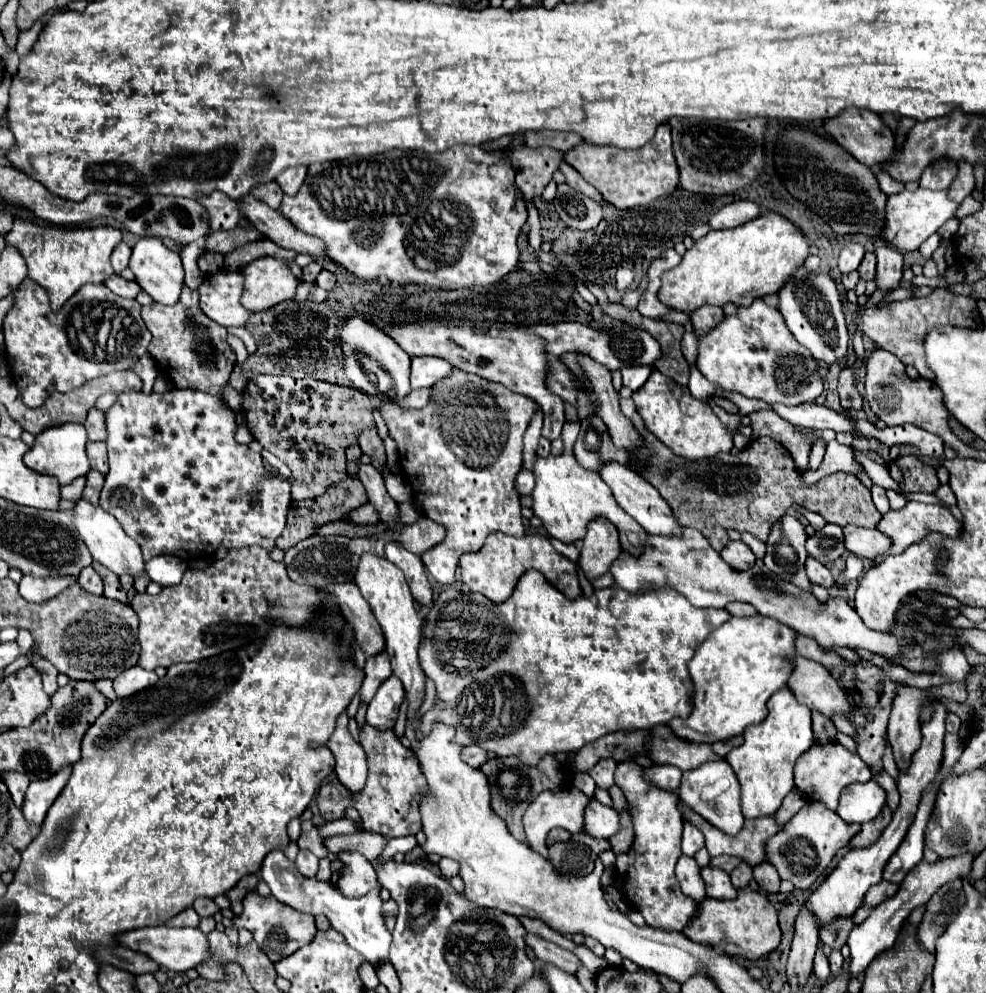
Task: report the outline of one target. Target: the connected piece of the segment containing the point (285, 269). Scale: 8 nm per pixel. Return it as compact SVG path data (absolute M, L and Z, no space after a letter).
M259 257L243 269L245 291L243 305L251 311L263 311L281 301L293 299L299 281L291 273L287 261L275 257Z

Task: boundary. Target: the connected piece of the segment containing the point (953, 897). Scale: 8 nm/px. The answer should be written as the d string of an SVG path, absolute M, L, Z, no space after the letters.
M961 879L949 881L943 887L937 889L937 893L927 901L923 921L917 929L917 941L929 951L935 951L935 941L937 937L943 935L947 925L953 919L953 913L963 905L965 901L965 891Z

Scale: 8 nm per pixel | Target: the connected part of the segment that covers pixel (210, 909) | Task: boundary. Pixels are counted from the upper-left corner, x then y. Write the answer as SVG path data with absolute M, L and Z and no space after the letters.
M203 897L199 901L195 901L193 909L199 913L199 917L213 917L219 911L219 907L215 905L213 899L203 899Z

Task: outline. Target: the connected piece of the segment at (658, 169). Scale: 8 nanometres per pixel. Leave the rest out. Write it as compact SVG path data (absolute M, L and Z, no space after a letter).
M659 125L655 137L641 149L619 149L613 145L591 145L583 141L575 149L565 153L565 163L579 171L579 175L601 191L603 199L619 209L631 209L637 205L647 205L661 195L669 195L677 189L679 173L671 151L671 129L669 125Z

